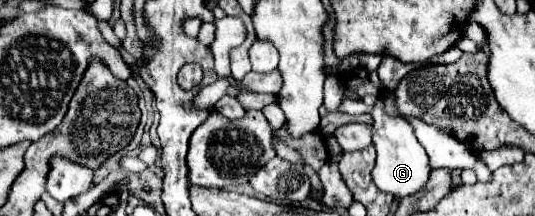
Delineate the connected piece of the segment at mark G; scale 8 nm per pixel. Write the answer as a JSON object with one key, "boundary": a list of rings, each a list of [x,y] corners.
{"boundary":[[[382,98],[376,102],[376,108],[372,112],[374,116],[374,148],[378,152],[376,158],[376,166],[372,172],[372,178],[376,182],[376,186],[382,192],[388,192],[392,196],[404,198],[404,196],[412,196],[416,192],[420,192],[430,176],[430,160],[428,154],[424,150],[424,146],[418,142],[418,138],[414,136],[412,126],[404,120],[404,118],[392,118],[384,112],[382,106]]]}

